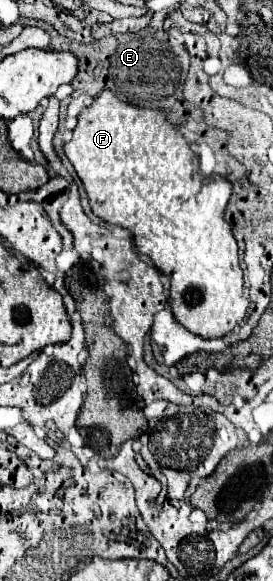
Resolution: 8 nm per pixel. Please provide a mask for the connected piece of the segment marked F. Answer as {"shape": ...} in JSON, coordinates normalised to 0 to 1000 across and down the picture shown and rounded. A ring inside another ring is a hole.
{"shape":[[[374,155],[286,200],[286,217],[264,241],[234,248],[234,262],[322,330],[337,365],[381,382],[476,396],[498,427],[623,475],[623,530],[681,568],[740,582],[813,582],[894,551],[916,520],[894,513],[872,420],[850,389],[821,375],[850,317],[799,299],[733,299],[725,272],[703,265],[689,241],[645,224],[645,213],[615,207],[601,189],[513,186],[440,172],[403,155]]]}

